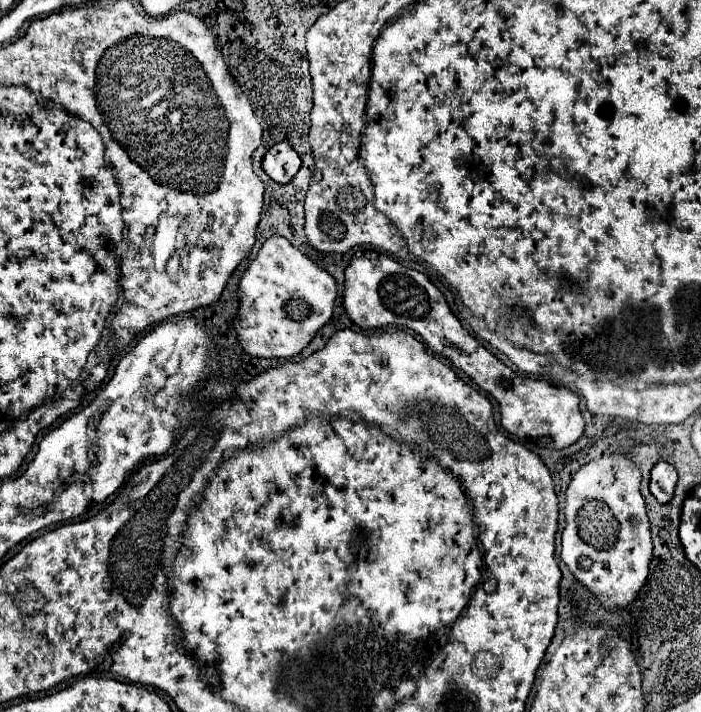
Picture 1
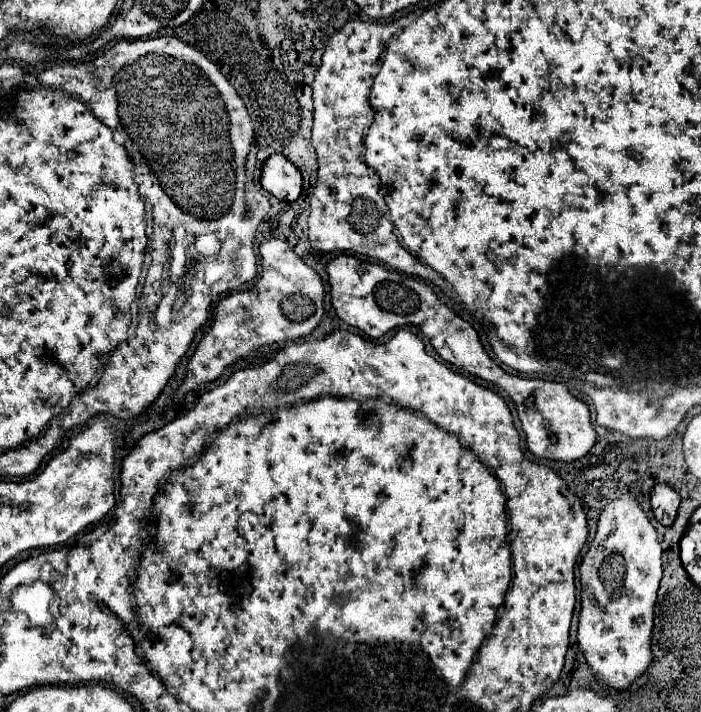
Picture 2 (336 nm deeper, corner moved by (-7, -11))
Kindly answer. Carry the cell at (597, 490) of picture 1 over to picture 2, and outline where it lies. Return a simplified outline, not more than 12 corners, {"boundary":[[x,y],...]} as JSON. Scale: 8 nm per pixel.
{"boundary":[[634,496],[602,510],[580,564],[578,646],[626,690],[652,662],[662,580]]}

